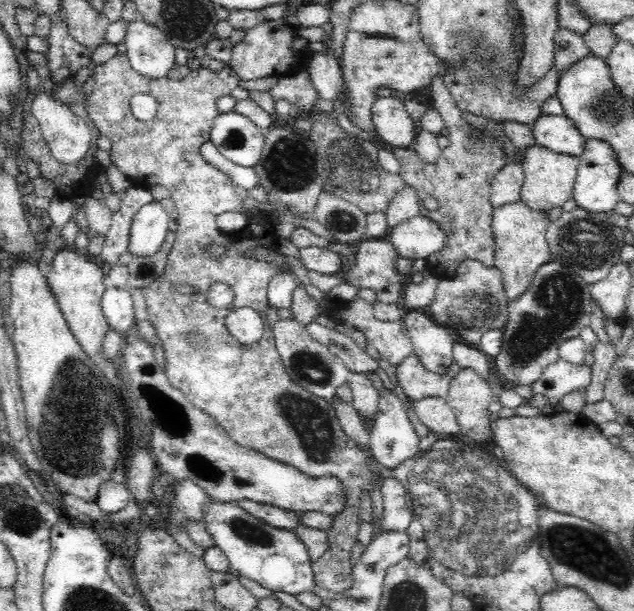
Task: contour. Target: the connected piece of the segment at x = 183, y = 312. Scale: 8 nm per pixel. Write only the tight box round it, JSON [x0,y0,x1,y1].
[86,53,382,593]

